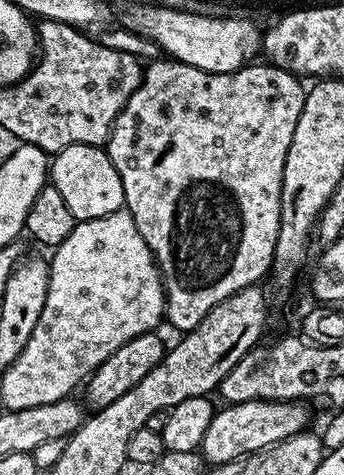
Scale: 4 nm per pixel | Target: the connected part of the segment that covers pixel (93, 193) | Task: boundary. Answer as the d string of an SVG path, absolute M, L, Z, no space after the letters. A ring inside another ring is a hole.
M72 144L56 153L51 160L51 187L59 190L74 221L103 218L125 208L123 182L111 162L108 151L95 144Z

